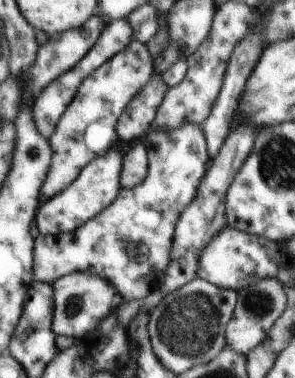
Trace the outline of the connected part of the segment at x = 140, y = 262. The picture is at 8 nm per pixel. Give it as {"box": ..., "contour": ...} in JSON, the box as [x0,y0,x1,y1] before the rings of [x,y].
{"box":[34,124,211,301],"contour":[[[198,124],[150,131],[143,141],[149,164],[148,175],[142,184],[135,188],[121,188],[110,206],[77,230],[55,235],[40,234],[34,239],[34,282],[52,284],[66,274],[88,272],[109,280],[124,301],[140,300],[159,289],[171,262],[177,221],[193,202],[211,159],[206,138]]]}

